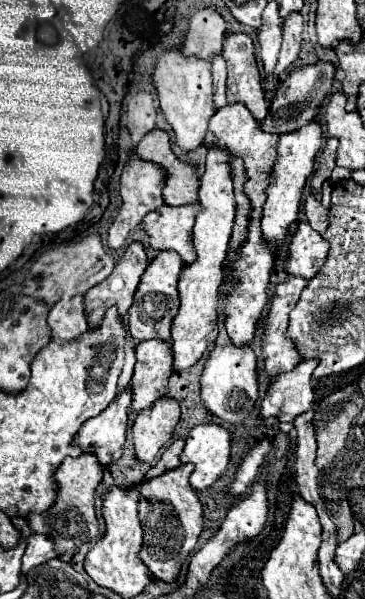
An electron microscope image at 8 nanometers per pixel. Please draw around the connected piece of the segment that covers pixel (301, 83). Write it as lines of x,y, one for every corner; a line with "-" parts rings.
317,62
313,66
305,66
305,68
295,68
285,82
279,84
277,92
275,92
275,98
271,102
271,108
269,108
269,114
261,124
261,128
265,132
271,132
271,134
287,134
287,132
293,132
301,126
305,126
313,116
317,116
319,112
319,106
323,102
323,98
327,96
329,88
331,88
331,82
333,82
333,76
335,76
335,68
333,64
329,62

